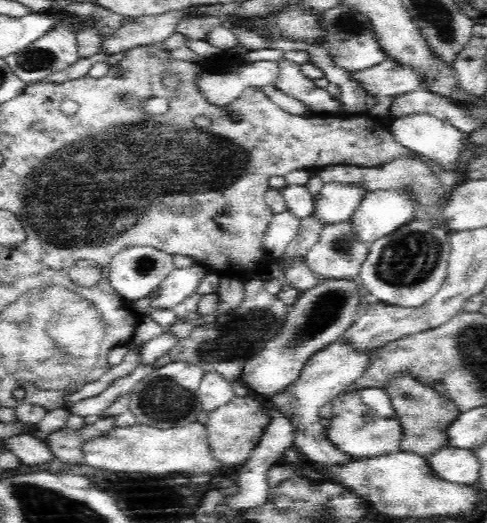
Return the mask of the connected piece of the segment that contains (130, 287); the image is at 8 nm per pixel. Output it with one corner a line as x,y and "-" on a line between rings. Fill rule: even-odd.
139,246
120,252
110,264
110,284
128,303
151,296
175,270
173,255

